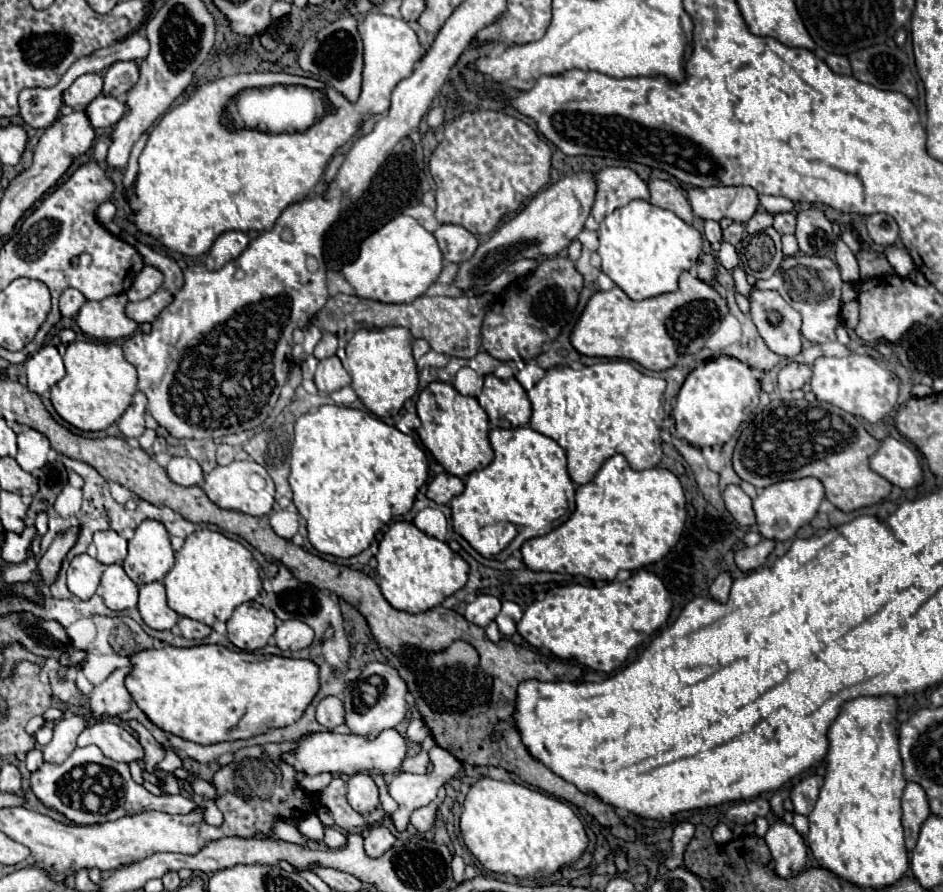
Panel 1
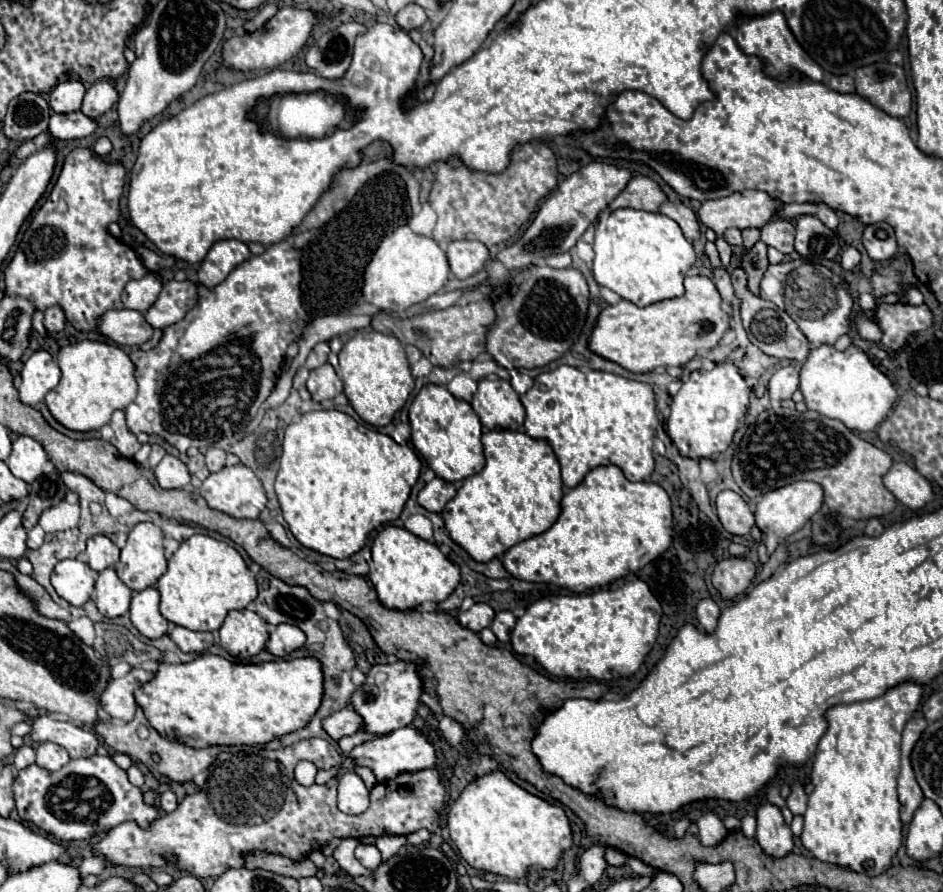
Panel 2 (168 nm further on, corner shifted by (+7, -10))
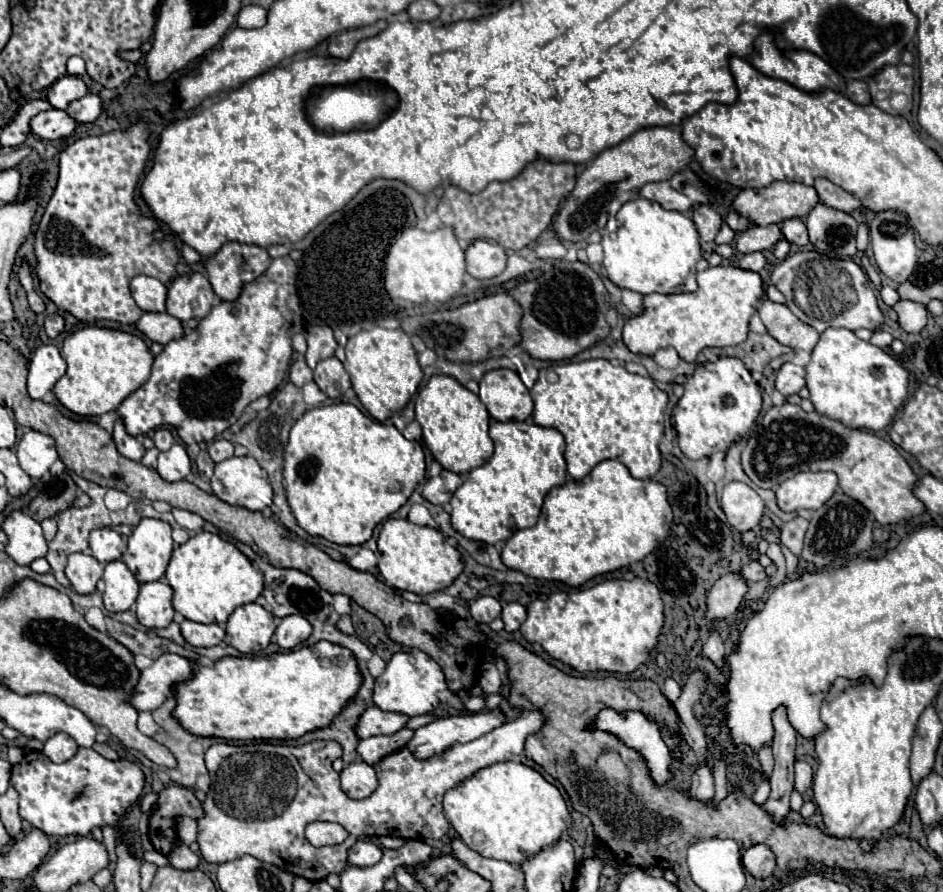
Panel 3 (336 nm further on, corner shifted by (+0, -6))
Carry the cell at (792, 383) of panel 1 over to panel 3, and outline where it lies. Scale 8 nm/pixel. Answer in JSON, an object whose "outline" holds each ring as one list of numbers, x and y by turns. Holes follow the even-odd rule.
{"outline":[[785,362,781,366,781,370,777,372,775,388,783,396,791,396,791,394,797,394,803,386,805,386,805,368,801,368,793,362]]}

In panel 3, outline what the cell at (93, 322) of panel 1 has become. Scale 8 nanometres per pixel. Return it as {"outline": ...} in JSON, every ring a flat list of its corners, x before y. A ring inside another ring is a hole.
{"outline":[[145,312,141,316,141,320,137,322,137,328,153,342,159,342,159,344,167,344,171,340,177,340,181,336,185,336,185,328,183,324,169,316,169,314,153,314,153,312]]}

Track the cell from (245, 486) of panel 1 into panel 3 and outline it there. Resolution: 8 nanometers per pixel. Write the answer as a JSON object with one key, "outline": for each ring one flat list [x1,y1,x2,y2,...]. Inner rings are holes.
{"outline":[[231,456,229,460,215,464,211,484,213,494,233,506,261,512,273,504,271,484,251,456]]}

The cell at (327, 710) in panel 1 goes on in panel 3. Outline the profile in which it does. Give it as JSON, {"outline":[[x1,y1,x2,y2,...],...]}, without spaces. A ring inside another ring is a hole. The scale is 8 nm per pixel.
{"outline":[[369,706,363,716,359,718,357,734,359,738,381,736,381,734,395,734,407,726,411,716,397,716,397,712,381,712,377,706]]}

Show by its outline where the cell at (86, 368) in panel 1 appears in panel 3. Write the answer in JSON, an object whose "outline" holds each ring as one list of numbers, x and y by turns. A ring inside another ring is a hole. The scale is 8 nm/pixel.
{"outline":[[85,326,69,334,63,342,61,354,69,368,55,384,55,396,65,408,79,416,101,416,113,412,149,378,155,360,139,336,99,326]]}

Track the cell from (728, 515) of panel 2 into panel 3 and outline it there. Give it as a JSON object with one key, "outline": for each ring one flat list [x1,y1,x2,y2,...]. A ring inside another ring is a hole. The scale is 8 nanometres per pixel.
{"outline":[[729,482,723,488,721,506,731,528,741,534,755,530,765,510,761,496,743,482]]}

